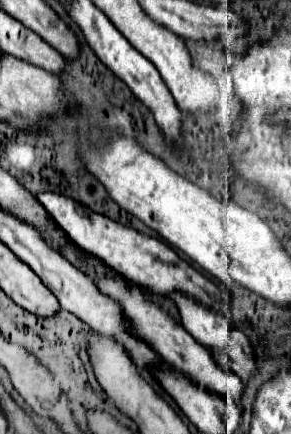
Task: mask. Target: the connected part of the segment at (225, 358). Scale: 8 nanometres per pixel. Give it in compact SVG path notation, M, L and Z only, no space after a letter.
M233 325L233 333L231 333L231 339L229 339L227 347L225 347L223 351L211 349L211 355L213 355L215 363L217 363L221 369L231 369L231 371L235 371L241 379L249 379L249 375L251 375L251 371L253 371L253 365L255 365L249 339L247 339L247 335L245 335L243 331L239 331L235 325Z

